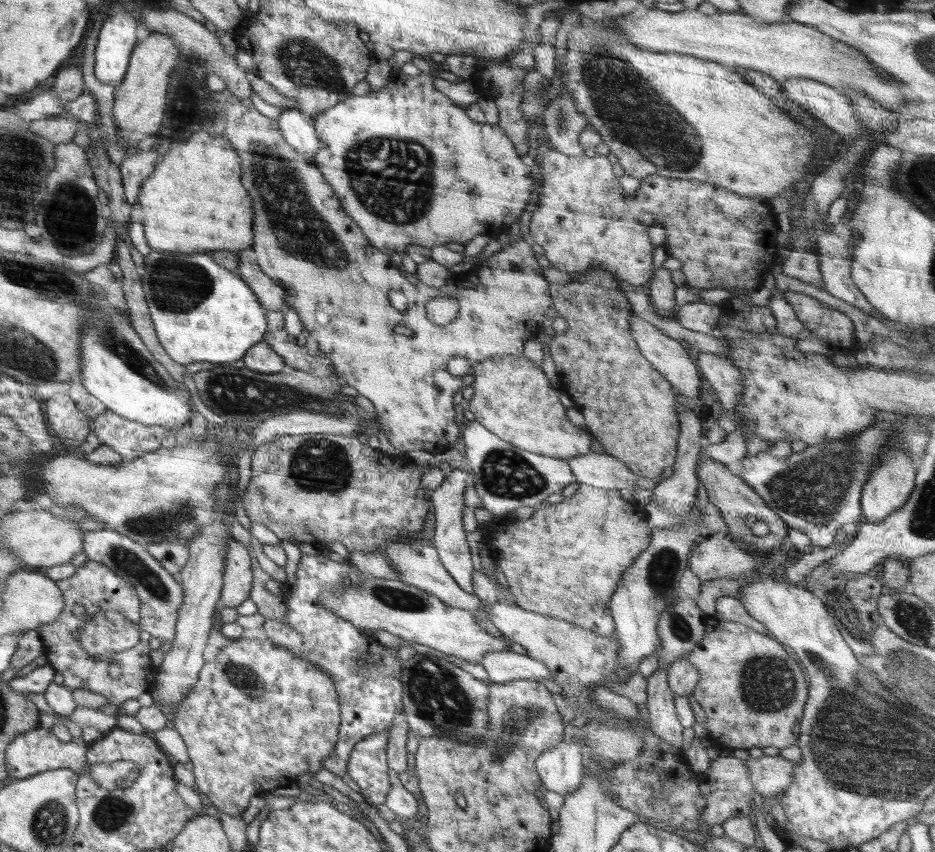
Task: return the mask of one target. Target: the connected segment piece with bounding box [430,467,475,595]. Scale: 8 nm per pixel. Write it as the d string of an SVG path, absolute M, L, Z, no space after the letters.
M454 467L450 473L447 473L444 483L430 493L430 502L434 506L434 516L436 517L433 547L437 550L444 568L450 573L456 584L462 588L462 591L468 592L468 595L474 595L473 572L475 570L470 559L470 549L467 542L468 533L465 532L463 525L463 512L466 509L464 493L467 488L466 479L468 476L468 470L460 470L460 468L457 470Z

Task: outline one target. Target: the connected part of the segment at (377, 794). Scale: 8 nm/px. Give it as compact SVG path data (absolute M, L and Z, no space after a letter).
M387 729L378 735L358 742L347 760L346 779L359 786L360 793L369 805L382 804L390 792L386 747Z

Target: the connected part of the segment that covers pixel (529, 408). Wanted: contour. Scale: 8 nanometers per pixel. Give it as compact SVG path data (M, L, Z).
M511 354L492 356L480 361L476 372L473 372L472 375L474 377L474 394L469 400L469 410L474 414L476 421L483 424L490 432L496 433L496 436L502 440L527 452L565 460L592 452L593 435L587 429L582 431L580 427L576 427L568 420L566 417L567 408L558 399L560 391L552 389L542 367L536 366L523 354L520 356L512 356Z

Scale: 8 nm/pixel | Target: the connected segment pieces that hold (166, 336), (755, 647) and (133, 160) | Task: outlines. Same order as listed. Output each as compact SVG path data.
M150 252L148 258L145 258L145 260L144 275L141 276L143 293L148 305L157 339L174 362L183 365L192 364L192 362L198 361L233 363L235 365L241 364L241 360L246 352L248 352L248 349L263 340L264 333L268 329L266 318L268 310L258 302L252 289L240 278L240 276L237 275L236 272L224 269L224 267L216 264L214 260L210 260L208 254L182 254L182 252L176 252L176 254L174 254L174 264L172 264L172 252Z
M705 615L704 617L704 634L698 641L698 644L692 649L692 652L687 656L687 659L694 665L694 668L699 672L700 678L693 690L693 696L696 702L700 704L702 710L707 714L705 728L708 732L708 738L713 746L722 747L729 750L732 749L750 749L750 748L766 748L776 747L779 749L790 747L797 743L799 734L799 724L801 723L804 704L807 703L809 695L808 682L806 673L800 662L790 653L788 653L782 644L770 635L760 634L752 630L745 624L730 622L718 618L716 615Z
M152 146L147 152L140 150L137 154L126 157L119 166L125 201L131 206L137 203L144 180L154 172L158 156L160 155Z

